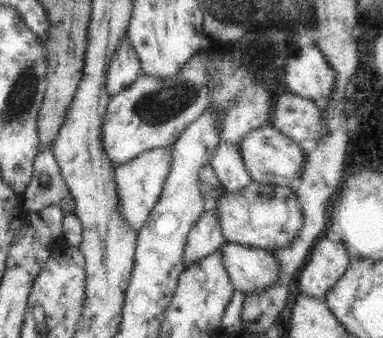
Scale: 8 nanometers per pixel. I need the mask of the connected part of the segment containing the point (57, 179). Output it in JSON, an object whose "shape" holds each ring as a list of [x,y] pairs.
{"shape":[[[53,144],[40,148],[37,152],[31,181],[20,202],[22,208],[28,212],[38,212],[51,205],[70,214],[76,210],[74,198],[53,155]]]}

